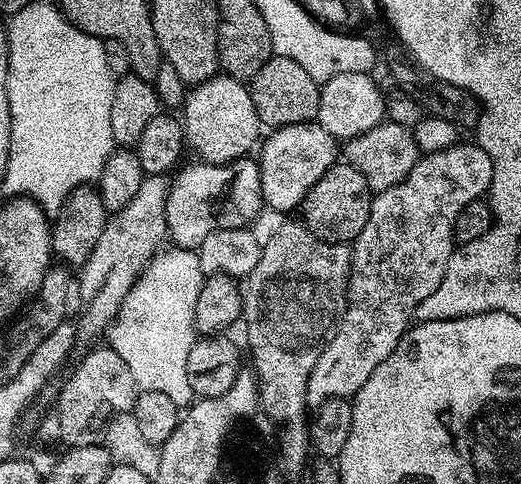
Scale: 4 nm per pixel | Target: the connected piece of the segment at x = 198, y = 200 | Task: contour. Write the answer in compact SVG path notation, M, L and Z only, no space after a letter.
M243 157L226 164L195 162L183 166L173 176L166 202L169 242L175 248L190 251L197 249L208 233L216 233L216 229L250 227L264 208L257 158Z

